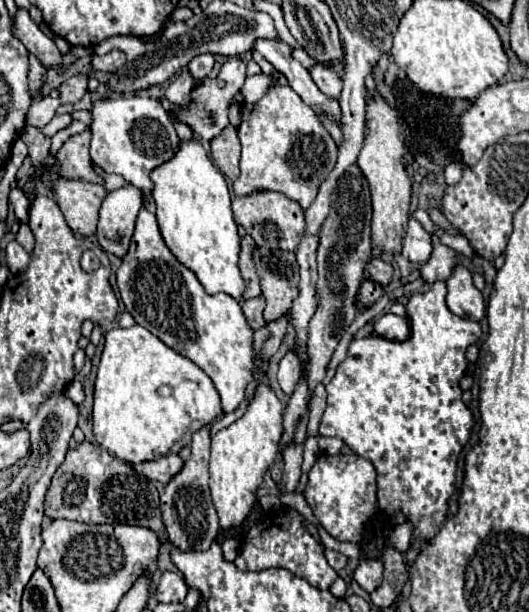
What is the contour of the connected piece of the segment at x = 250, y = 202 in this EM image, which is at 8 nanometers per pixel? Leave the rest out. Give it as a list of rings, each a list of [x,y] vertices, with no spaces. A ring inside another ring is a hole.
[[[260,191],[260,193],[252,193],[248,197],[236,197],[232,201],[232,211],[234,211],[236,223],[242,225],[246,229],[246,233],[252,235],[256,245],[260,245],[260,247],[296,253],[296,249],[302,241],[302,235],[306,231],[302,207],[298,207],[298,203],[294,203],[292,199],[288,199],[286,195],[276,193],[276,191]]]

